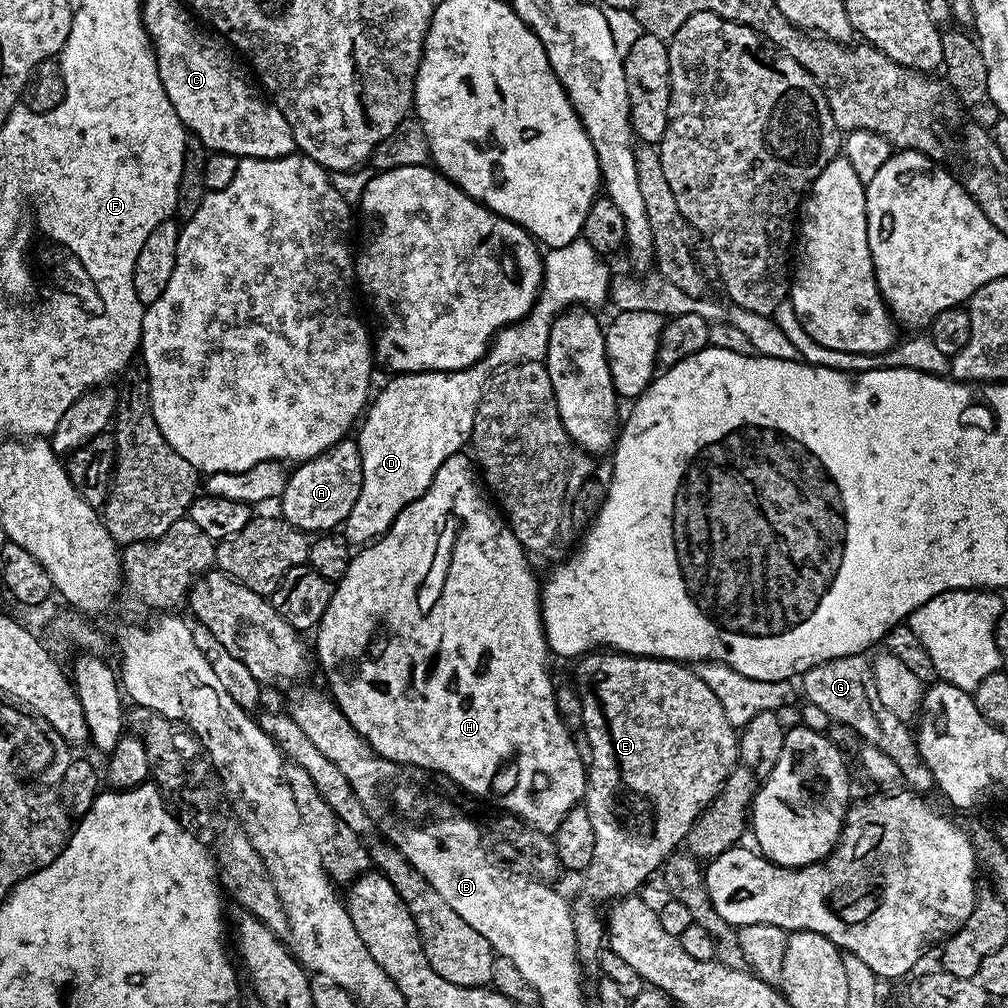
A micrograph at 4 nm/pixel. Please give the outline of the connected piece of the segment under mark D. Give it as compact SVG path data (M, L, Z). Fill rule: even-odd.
M583 238L566 246L548 248L542 259L544 280L532 311L517 324L501 328L492 337L483 360L457 372L396 374L380 393L375 393L359 425L362 490L358 502L354 502L354 510L350 510L342 525L342 533L350 545L364 546L383 536L400 511L430 486L438 466L471 441L480 395L493 372L522 360L543 361L548 355L550 326L561 312L567 312L570 306L596 306L592 304L609 299L608 268L602 256Z

